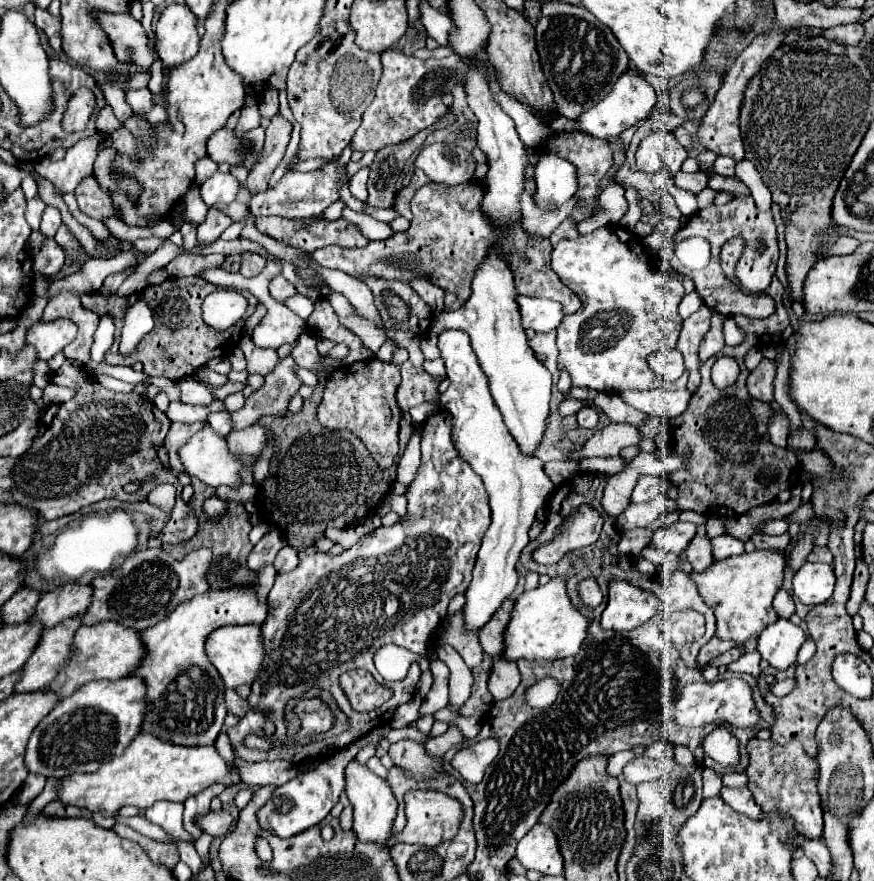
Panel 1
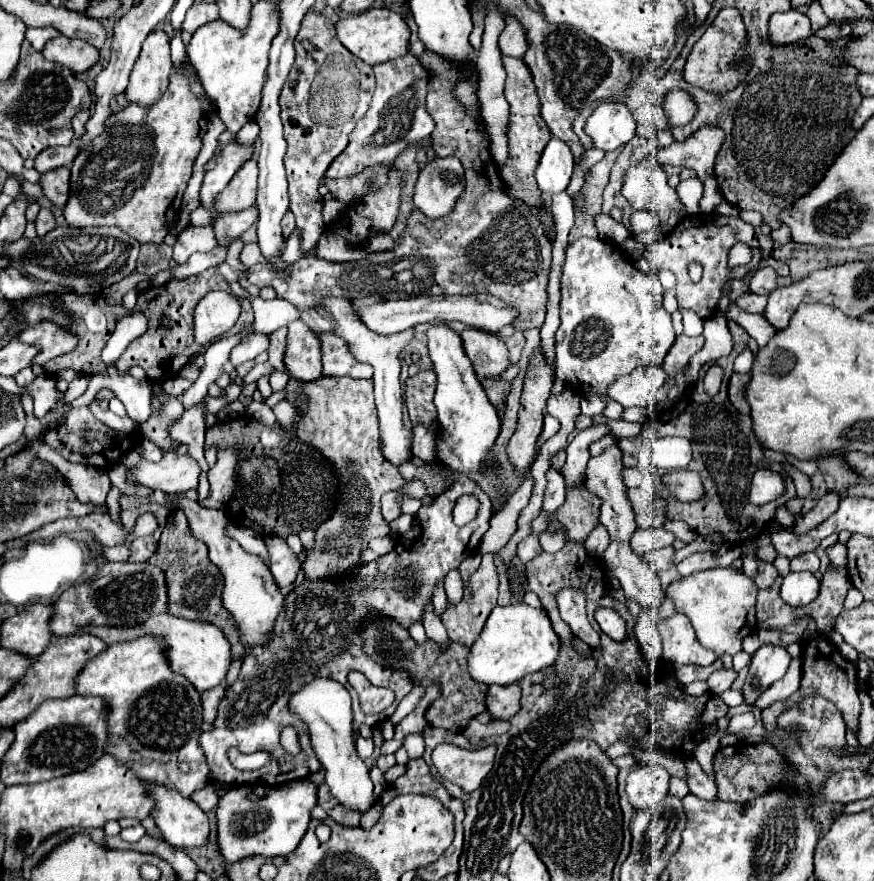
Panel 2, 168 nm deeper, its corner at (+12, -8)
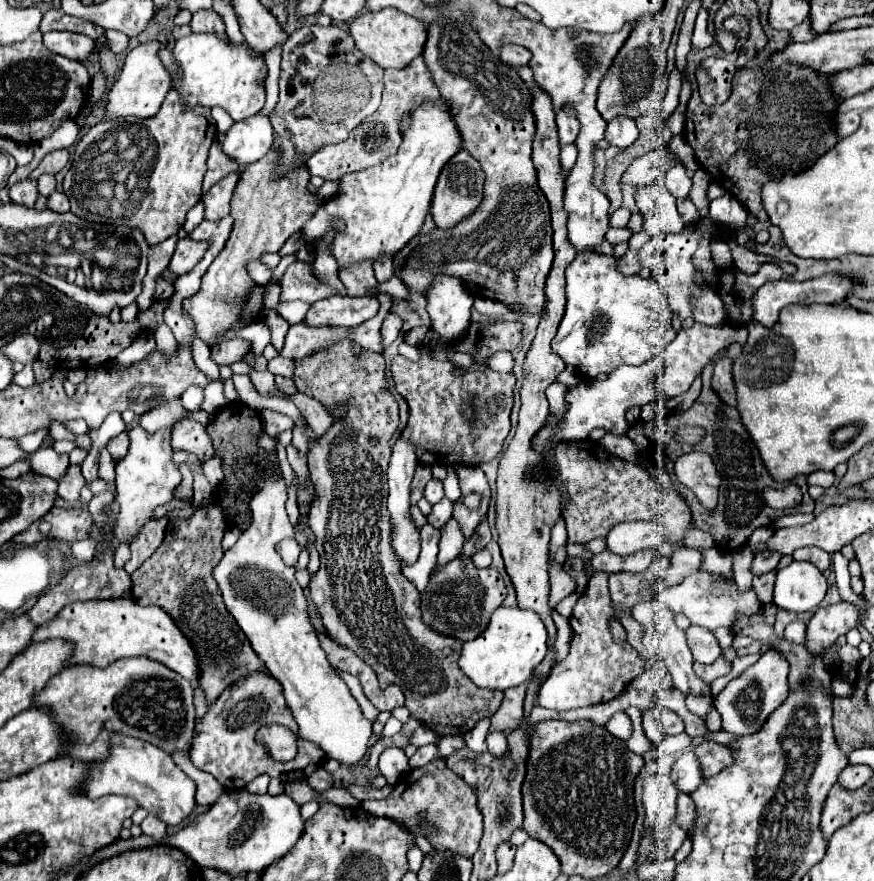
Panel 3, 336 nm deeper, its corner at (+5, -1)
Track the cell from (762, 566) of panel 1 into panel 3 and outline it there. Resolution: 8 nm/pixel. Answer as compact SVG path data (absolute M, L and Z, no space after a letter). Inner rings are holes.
M699 571L699 573L683 579L679 585L657 593L655 599L659 603L671 607L675 613L685 613L693 625L707 627L709 631L715 631L717 627L731 629L737 623L739 615L751 617L761 609L761 603L757 601L757 593L753 593L753 589L739 591L731 579L713 575L713 573L705 573L705 571Z

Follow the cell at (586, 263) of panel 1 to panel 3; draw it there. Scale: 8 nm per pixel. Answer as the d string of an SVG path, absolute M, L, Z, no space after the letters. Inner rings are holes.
M579 253L575 261L567 267L567 307L559 331L553 339L555 353L581 375L595 379L599 373L611 373L623 363L641 365L661 353L677 335L671 323L671 309L667 295L661 291L657 281L651 277L643 279L639 275L625 277L619 271L619 257L597 253Z

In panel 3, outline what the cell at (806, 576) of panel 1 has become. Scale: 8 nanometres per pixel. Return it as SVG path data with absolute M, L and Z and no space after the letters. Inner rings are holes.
M793 561L777 573L773 603L803 613L815 609L827 591L827 577L811 561Z

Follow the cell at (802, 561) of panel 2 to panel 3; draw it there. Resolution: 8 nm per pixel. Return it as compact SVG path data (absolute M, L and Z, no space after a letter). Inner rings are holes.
M801 547L793 553L795 561L811 561L819 571L825 571L831 565L831 555L817 547Z

